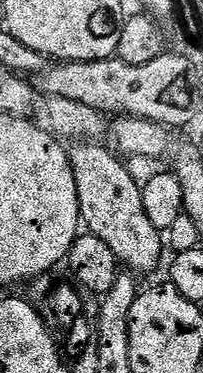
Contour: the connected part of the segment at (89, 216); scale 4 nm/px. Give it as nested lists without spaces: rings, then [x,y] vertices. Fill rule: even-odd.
[[[79,141],[69,151],[73,177],[77,185],[79,218],[82,226],[90,234],[101,237],[101,241],[105,241],[105,245],[109,245],[109,249],[113,249],[113,253],[119,259],[120,264],[128,272],[139,277],[151,275],[158,269],[159,262],[163,259],[163,251],[165,252],[164,236],[155,228],[153,221],[149,221],[149,217],[145,217],[145,201],[143,200],[140,180],[137,181],[131,176],[130,169],[123,164],[126,162],[114,150],[111,150],[112,152],[106,151],[105,148],[98,147],[95,143],[98,142]]]

